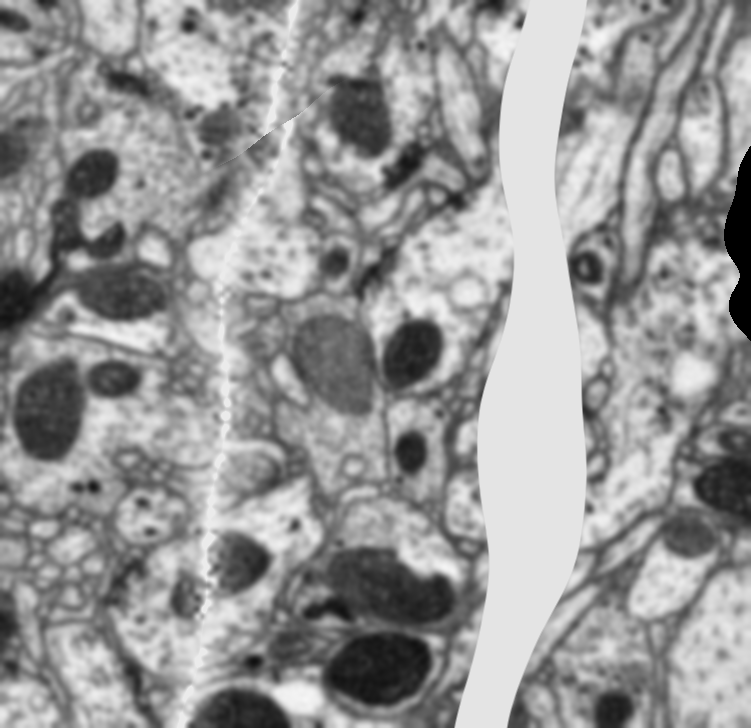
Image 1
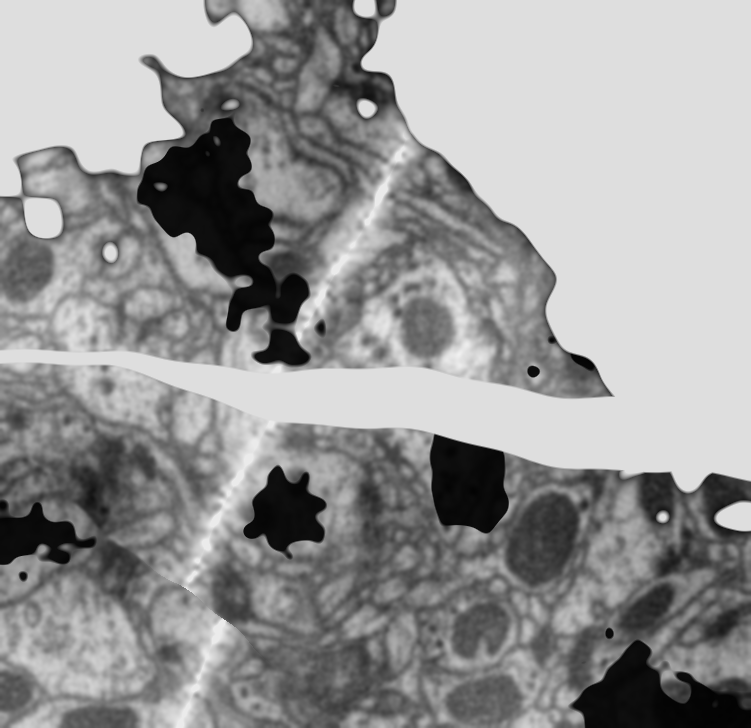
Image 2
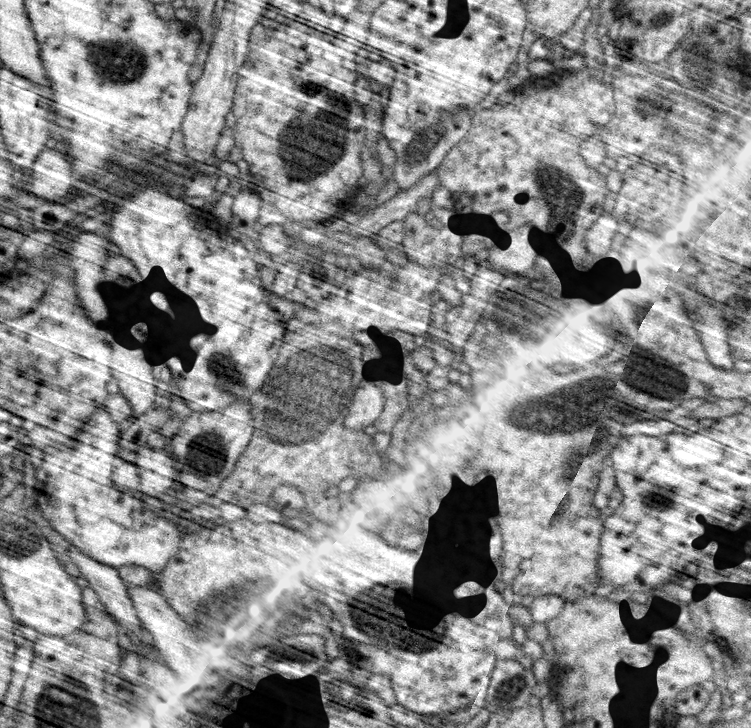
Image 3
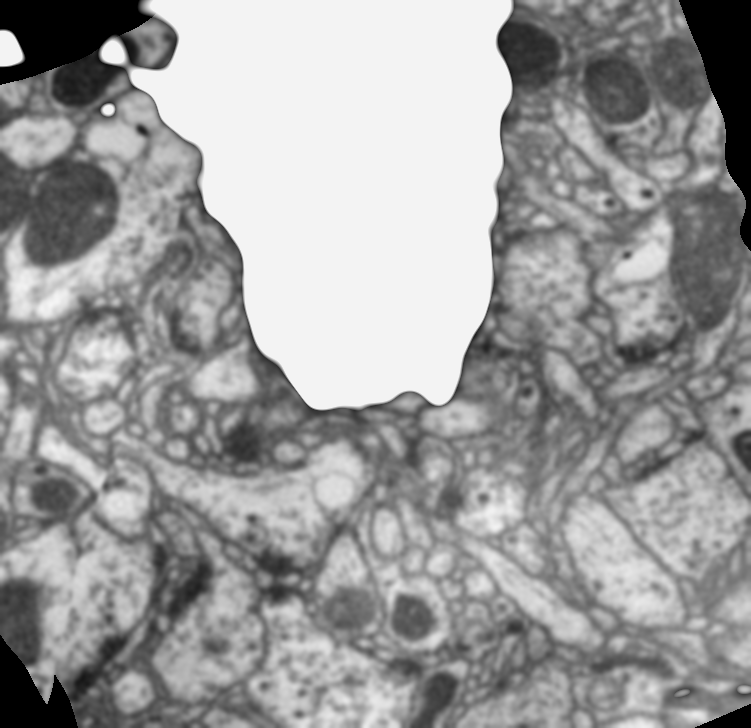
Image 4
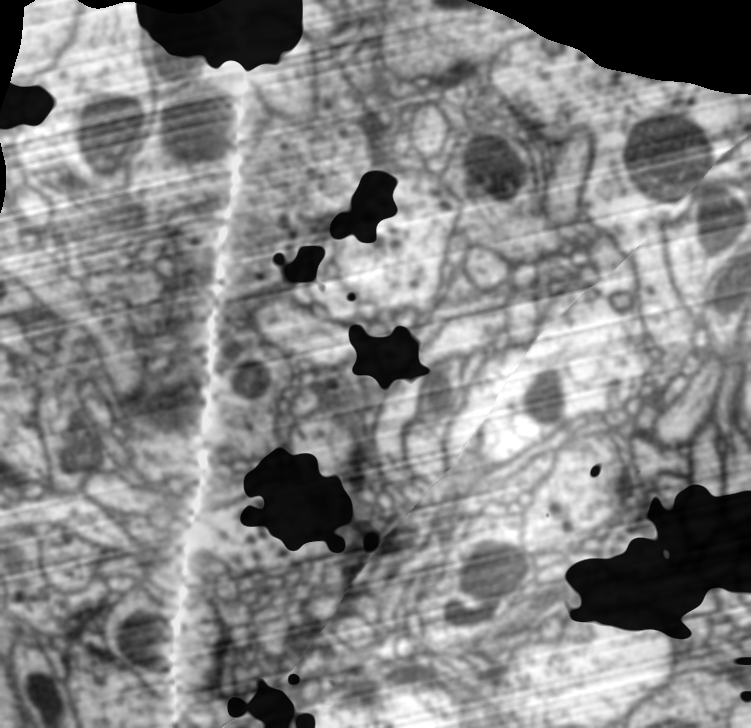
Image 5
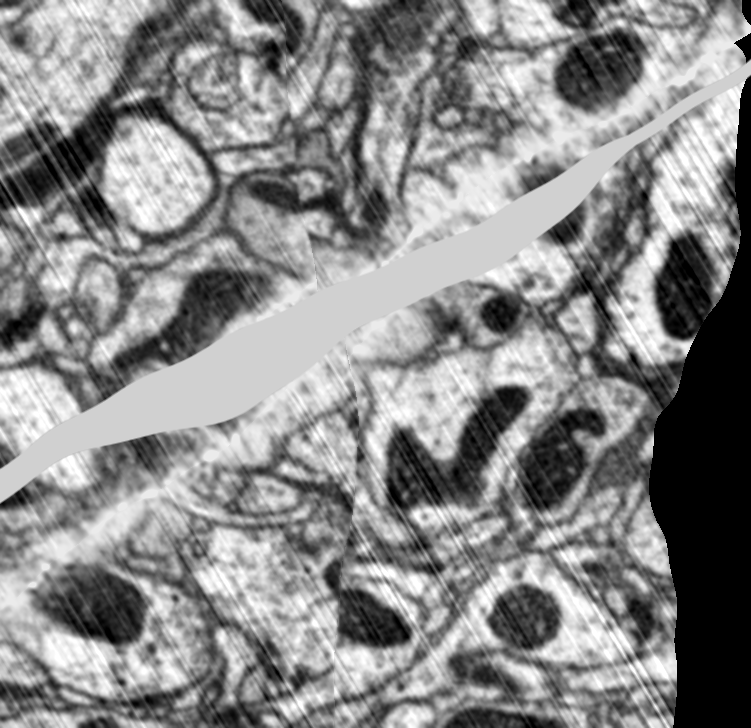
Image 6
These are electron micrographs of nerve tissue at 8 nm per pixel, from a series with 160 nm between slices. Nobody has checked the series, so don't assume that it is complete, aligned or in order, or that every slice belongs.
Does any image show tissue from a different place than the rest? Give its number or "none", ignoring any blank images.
6

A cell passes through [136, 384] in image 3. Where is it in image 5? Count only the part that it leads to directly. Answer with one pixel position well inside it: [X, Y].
[670, 326]

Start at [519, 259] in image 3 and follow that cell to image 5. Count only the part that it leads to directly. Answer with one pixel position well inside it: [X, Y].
[341, 305]

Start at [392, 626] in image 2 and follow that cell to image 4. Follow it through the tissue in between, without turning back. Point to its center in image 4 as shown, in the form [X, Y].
[674, 165]

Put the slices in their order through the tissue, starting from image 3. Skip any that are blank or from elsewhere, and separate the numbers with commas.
3, 1, 5, 2, 4

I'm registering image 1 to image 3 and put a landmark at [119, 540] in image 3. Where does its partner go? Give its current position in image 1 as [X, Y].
[589, 535]

